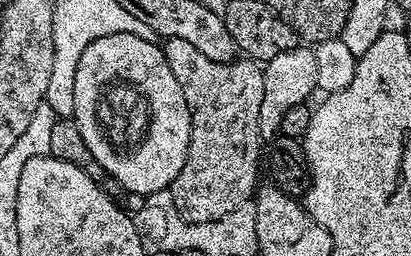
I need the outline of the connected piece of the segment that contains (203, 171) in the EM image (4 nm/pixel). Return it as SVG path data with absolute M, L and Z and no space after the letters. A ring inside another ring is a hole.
M181 38L168 39L162 45L162 50L169 62L169 70L173 70L173 78L177 78L177 82L181 82L181 94L185 94L185 102L189 106L189 114L191 115L191 141L185 158L185 166L181 166L181 174L177 174L177 178L169 189L173 194L173 206L177 210L177 214L181 214L181 218L190 224L193 222L213 222L217 218L225 218L225 214L229 214L229 210L237 210L241 205L248 203L260 183L261 148L259 152L259 144L261 145L261 137L259 127L261 126L261 98L263 97L263 68L247 58L236 58L227 64L225 62L215 62L213 58L205 58L205 54L201 54L201 50L195 49L191 43L185 42Z

